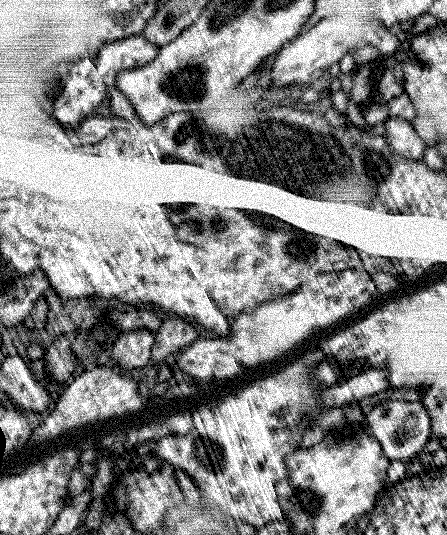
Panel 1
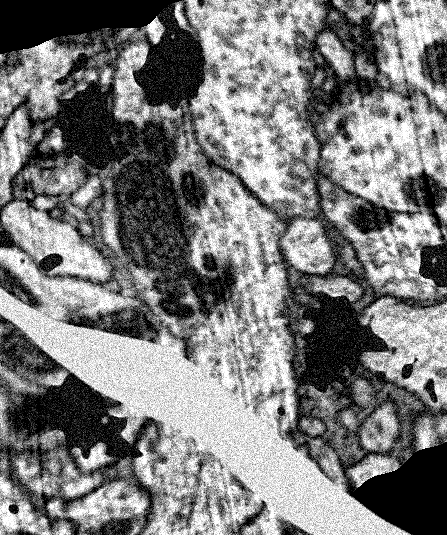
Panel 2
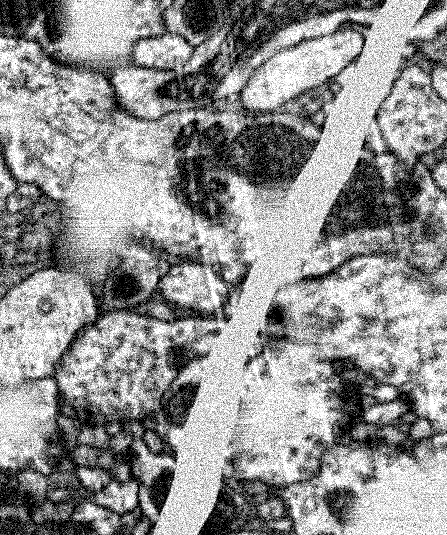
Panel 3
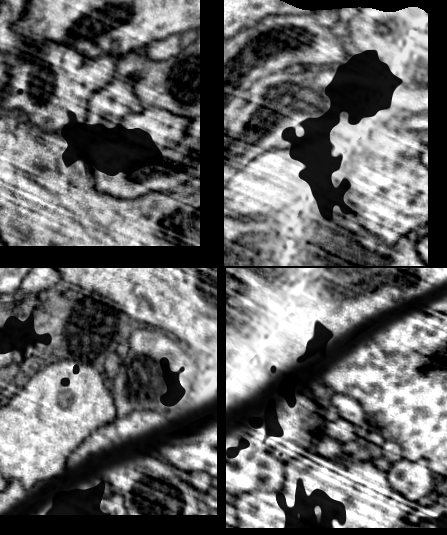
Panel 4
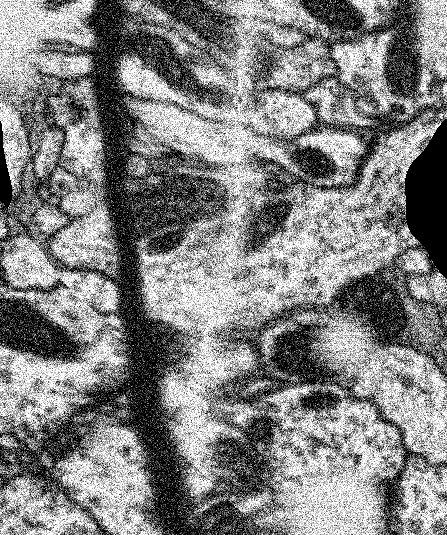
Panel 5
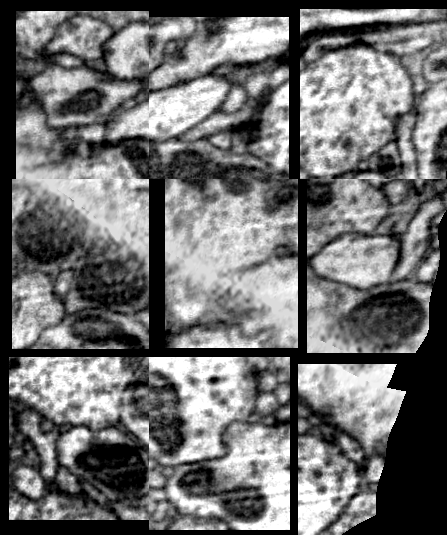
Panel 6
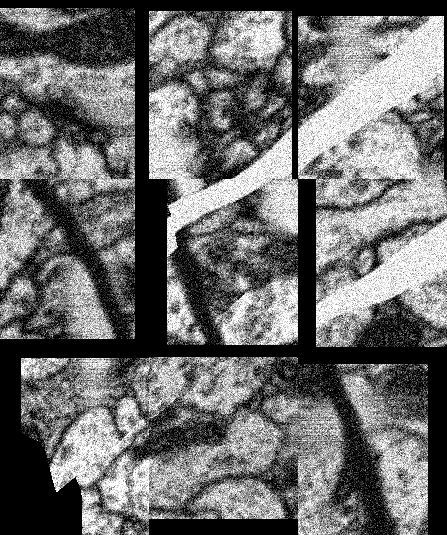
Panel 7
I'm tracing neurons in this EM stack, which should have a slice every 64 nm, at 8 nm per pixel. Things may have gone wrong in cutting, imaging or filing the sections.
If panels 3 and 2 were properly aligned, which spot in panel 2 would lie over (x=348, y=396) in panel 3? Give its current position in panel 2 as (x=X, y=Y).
(x=341, y=96)

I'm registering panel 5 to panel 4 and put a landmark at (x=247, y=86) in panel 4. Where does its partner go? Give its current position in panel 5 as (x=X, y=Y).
(x=188, y=36)

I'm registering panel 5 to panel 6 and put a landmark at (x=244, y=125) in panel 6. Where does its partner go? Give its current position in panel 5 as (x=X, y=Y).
(x=134, y=154)

